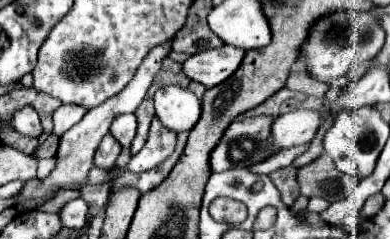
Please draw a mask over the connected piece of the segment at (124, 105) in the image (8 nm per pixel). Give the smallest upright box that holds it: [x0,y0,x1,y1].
[19,40,171,202]

